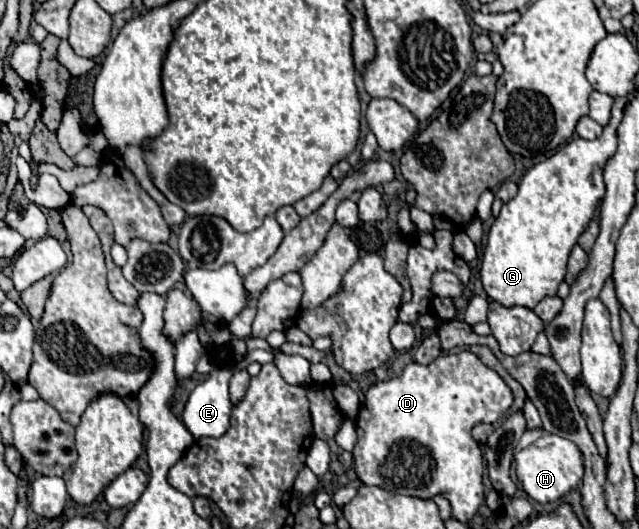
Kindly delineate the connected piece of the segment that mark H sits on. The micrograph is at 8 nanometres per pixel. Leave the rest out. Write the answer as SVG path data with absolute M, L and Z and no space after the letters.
M546 433L530 447L518 451L514 455L514 463L516 463L516 477L522 483L522 489L526 491L528 497L532 497L542 505L556 503L558 499L562 499L572 487L576 487L582 481L584 475L580 449L572 441L552 433Z

